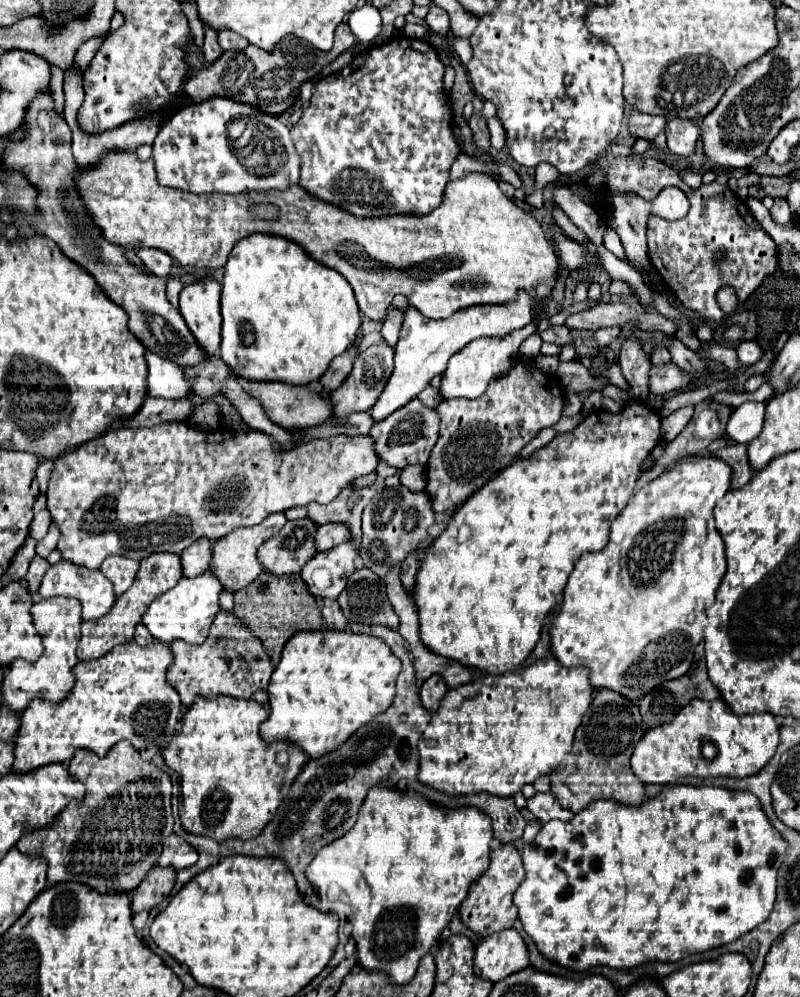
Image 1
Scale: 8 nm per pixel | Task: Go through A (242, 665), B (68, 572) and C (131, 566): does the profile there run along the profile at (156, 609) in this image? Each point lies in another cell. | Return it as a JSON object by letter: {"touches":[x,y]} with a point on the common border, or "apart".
{"A":{"touches":[203,640]},"B":"apart","C":"apart"}

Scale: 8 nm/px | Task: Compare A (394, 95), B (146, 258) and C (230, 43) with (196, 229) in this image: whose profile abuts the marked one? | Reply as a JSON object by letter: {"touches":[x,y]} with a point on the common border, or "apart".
{"A":{"touches":[381,216]},"B":{"touches":[156,249]},"C":"apart"}

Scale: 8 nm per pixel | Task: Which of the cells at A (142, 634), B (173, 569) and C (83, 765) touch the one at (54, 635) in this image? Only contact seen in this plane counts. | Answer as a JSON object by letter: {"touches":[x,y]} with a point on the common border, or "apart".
{"A":"apart","B":{"touches":[78,641]},"C":"apart"}

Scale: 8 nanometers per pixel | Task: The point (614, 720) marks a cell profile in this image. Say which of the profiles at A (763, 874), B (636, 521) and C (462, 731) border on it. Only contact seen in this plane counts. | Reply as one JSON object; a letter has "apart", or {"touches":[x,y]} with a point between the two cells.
{"A":{"touches":[611,799]},"B":{"touches":[617,694]},"C":{"touches":[575,732]}}

